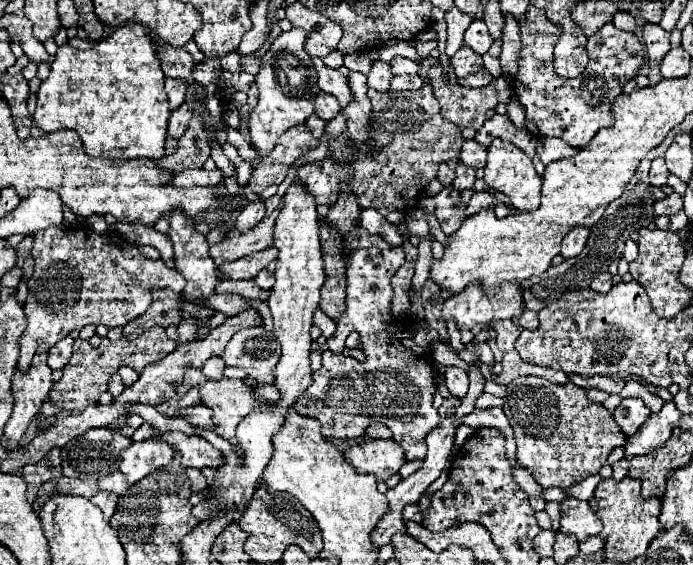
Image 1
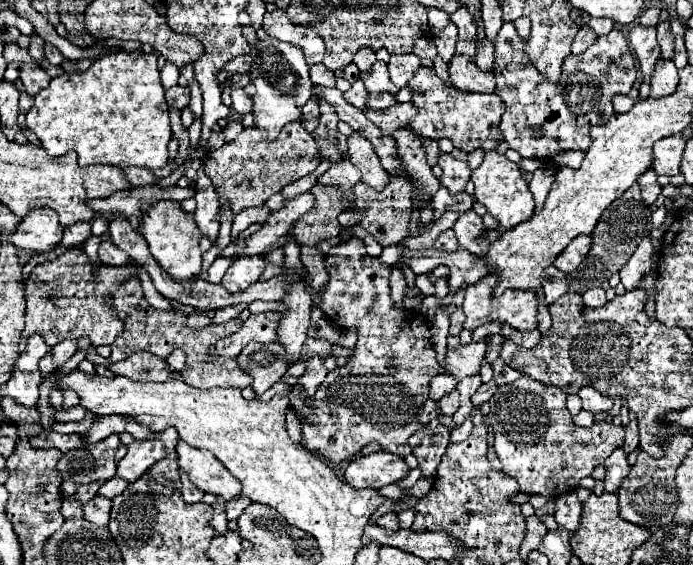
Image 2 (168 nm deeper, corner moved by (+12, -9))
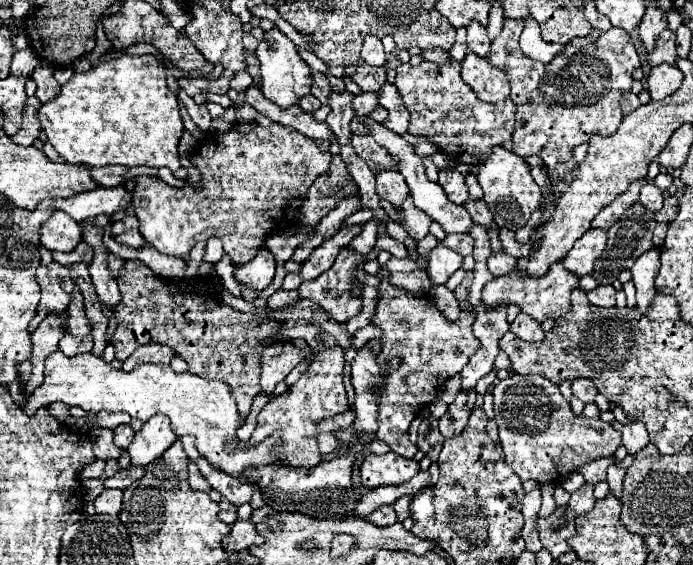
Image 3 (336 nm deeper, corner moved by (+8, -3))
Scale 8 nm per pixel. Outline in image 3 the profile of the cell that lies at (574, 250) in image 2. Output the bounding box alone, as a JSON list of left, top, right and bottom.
[562,229,606,275]

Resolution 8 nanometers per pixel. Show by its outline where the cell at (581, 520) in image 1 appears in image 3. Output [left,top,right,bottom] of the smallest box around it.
[570,483,596,515]

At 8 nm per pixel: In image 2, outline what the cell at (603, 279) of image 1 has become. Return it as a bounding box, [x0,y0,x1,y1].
[584,287,606,307]

